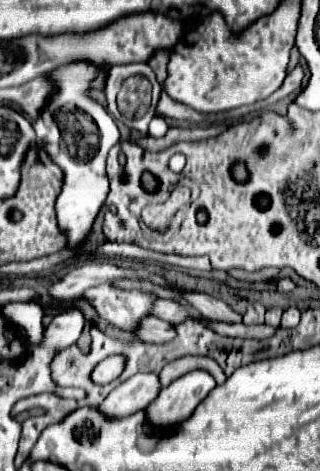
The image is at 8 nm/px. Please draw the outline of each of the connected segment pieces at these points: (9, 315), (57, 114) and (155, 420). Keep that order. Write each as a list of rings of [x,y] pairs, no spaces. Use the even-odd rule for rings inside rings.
[[[36,301],[6,303],[2,307],[2,315],[10,323],[14,323],[30,343],[38,343],[42,339],[42,331],[44,331],[42,311],[40,311],[40,305]]]
[[[72,61],[46,73],[54,83],[54,91],[34,121],[38,145],[50,155],[50,159],[62,169],[64,185],[56,199],[56,219],[60,231],[66,235],[66,251],[80,253],[84,241],[92,233],[94,221],[108,195],[106,157],[118,143],[118,127],[104,105],[88,95],[92,89],[94,71],[108,71],[104,65],[92,65],[86,61]]]
[[[192,371],[172,381],[146,407],[146,423],[152,429],[176,427],[194,413],[198,403],[216,387],[216,381],[206,371]]]

